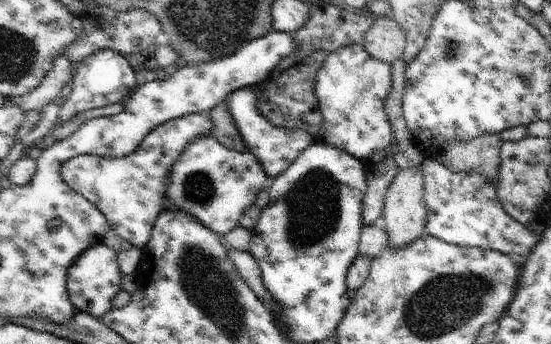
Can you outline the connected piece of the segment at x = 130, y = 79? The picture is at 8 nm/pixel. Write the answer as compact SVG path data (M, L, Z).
M110 49L98 51L76 65L73 77L73 91L61 108L56 123L58 125L65 123L77 114L90 109L99 109L100 107L126 101L135 86L136 73L125 56Z

